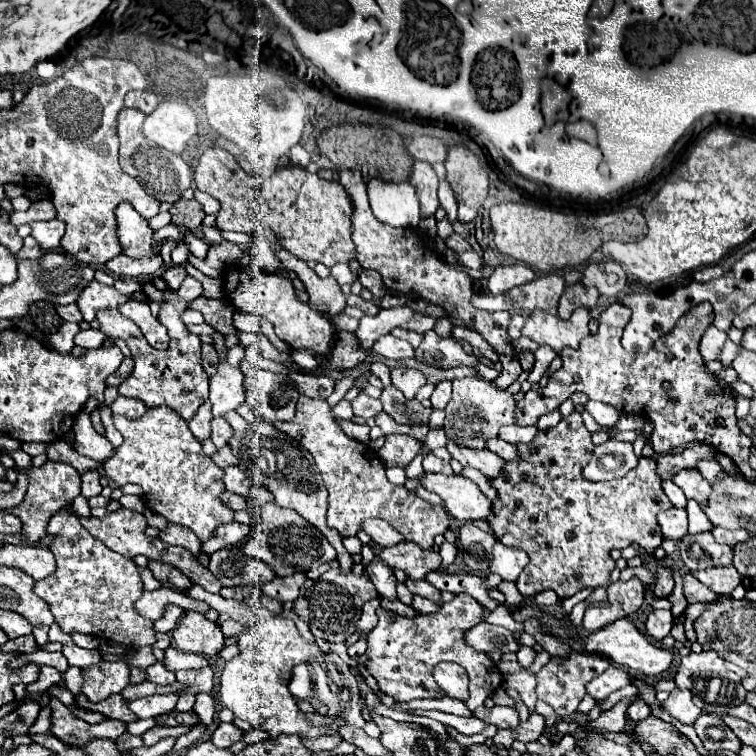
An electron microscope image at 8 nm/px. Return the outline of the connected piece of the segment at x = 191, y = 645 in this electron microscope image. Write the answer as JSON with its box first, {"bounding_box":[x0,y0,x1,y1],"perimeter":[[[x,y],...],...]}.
{"bounding_box":[173,611,223,657],"perimeter":[[[187,611],[173,631],[173,641],[179,651],[215,657],[223,649],[223,633],[217,623],[211,623],[203,613]]]}

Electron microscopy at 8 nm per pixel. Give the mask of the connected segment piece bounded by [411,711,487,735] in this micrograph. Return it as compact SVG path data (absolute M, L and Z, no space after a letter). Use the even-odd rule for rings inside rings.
M411 711L411 715L431 717L431 719L443 723L445 727L451 727L451 729L463 733L463 735L475 735L475 733L481 733L487 727L477 717L457 717L457 715L449 715L449 713L441 713L441 711Z

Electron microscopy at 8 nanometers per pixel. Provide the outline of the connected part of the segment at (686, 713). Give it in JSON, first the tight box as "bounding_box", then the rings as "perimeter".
{"bounding_box":[663,687,701,725],"perimeter":[[[675,687],[669,693],[669,699],[663,703],[663,709],[685,725],[693,725],[695,719],[701,715],[701,709],[697,705],[693,705],[693,701],[691,701],[691,693],[681,691],[679,687]]]}

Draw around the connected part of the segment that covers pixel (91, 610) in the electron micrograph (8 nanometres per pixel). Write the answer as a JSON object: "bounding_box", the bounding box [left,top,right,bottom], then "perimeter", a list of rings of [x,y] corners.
{"bounding_box":[33,509,155,649],"perimeter":[[[65,509],[57,511],[49,519],[49,523],[47,523],[47,535],[53,537],[53,543],[49,545],[49,549],[55,555],[57,569],[45,581],[37,581],[35,587],[33,587],[33,593],[37,593],[49,605],[49,609],[51,609],[57,625],[65,633],[93,635],[93,637],[99,637],[103,641],[111,641],[111,643],[123,645],[127,649],[141,649],[145,645],[153,645],[155,643],[153,621],[145,619],[143,615],[137,615],[137,609],[135,609],[135,601],[143,595],[143,581],[141,581],[139,569],[133,563],[133,559],[127,559],[127,557],[123,557],[123,555],[107,549],[101,541],[97,541],[95,537],[91,537],[81,527],[81,523],[79,523],[77,517],[69,515]]]}

